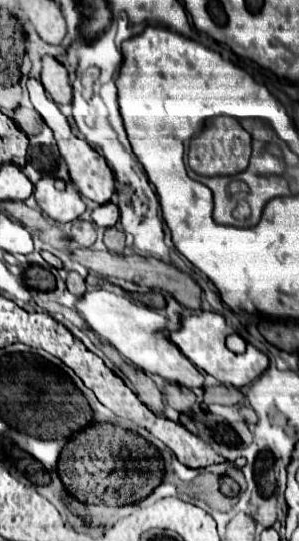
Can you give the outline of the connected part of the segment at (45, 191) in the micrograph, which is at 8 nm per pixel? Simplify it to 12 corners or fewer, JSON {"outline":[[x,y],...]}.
{"outline":[[43,177],[33,195],[53,221],[71,223],[87,209],[83,197],[67,183],[55,189]]}

